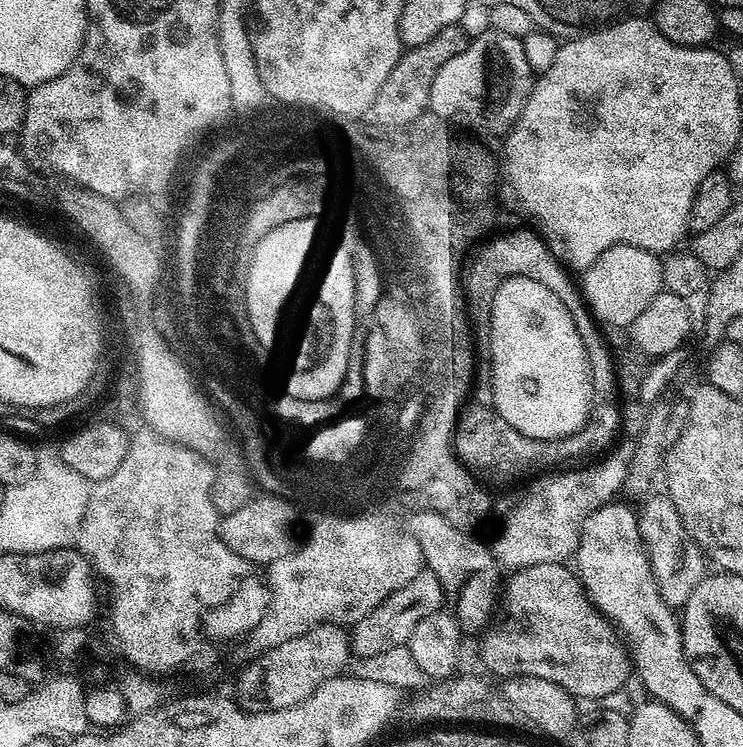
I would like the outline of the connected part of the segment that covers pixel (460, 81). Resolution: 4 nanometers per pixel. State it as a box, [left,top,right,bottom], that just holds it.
[430,30,534,137]

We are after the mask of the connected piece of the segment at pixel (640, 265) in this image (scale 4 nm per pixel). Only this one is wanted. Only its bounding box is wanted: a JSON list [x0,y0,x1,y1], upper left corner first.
[582,244,664,329]

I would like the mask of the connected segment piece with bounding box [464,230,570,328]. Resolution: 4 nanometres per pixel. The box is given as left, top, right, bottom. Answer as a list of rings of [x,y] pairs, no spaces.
[[[528,230],[512,232],[500,236],[488,243],[475,258],[469,274],[464,280],[464,300],[470,308],[470,316],[478,326],[491,325],[492,304],[502,281],[514,276],[538,281],[544,272],[560,272],[560,276],[569,276],[569,271],[560,260],[550,252],[545,242]]]

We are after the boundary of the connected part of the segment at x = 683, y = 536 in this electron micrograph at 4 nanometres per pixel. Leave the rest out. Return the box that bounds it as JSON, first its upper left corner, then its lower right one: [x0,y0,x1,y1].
[638,494,706,610]

